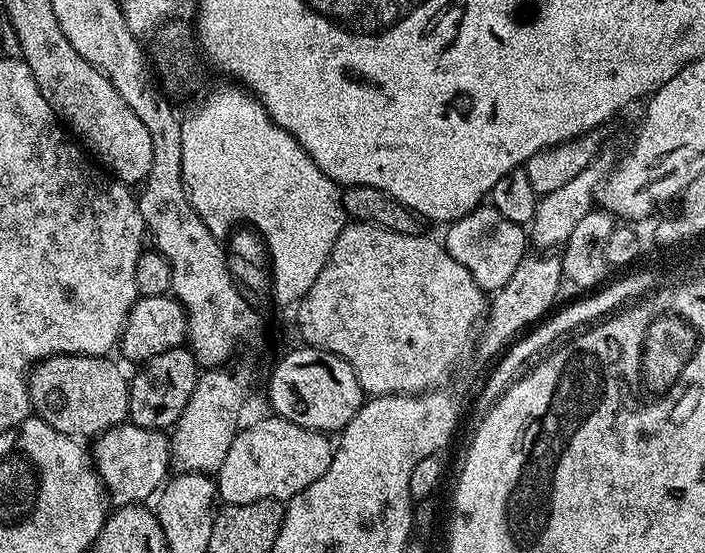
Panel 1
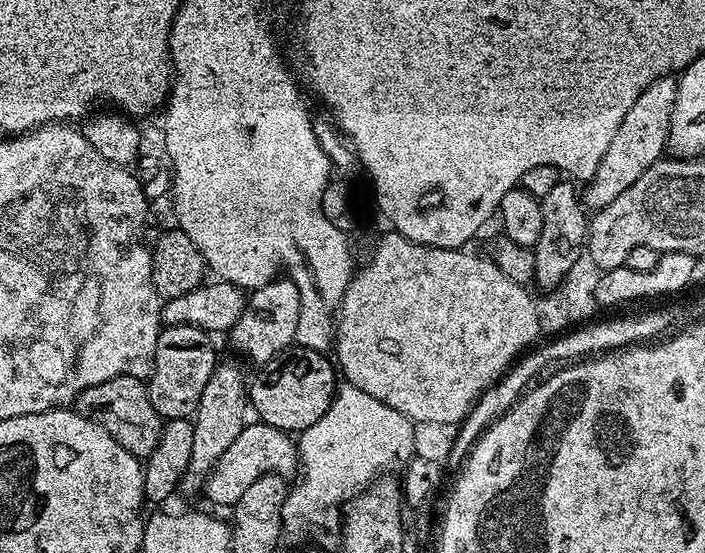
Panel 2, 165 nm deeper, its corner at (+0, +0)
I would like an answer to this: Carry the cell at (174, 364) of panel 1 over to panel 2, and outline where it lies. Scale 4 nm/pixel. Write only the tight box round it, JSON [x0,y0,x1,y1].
[146,324,218,421]

